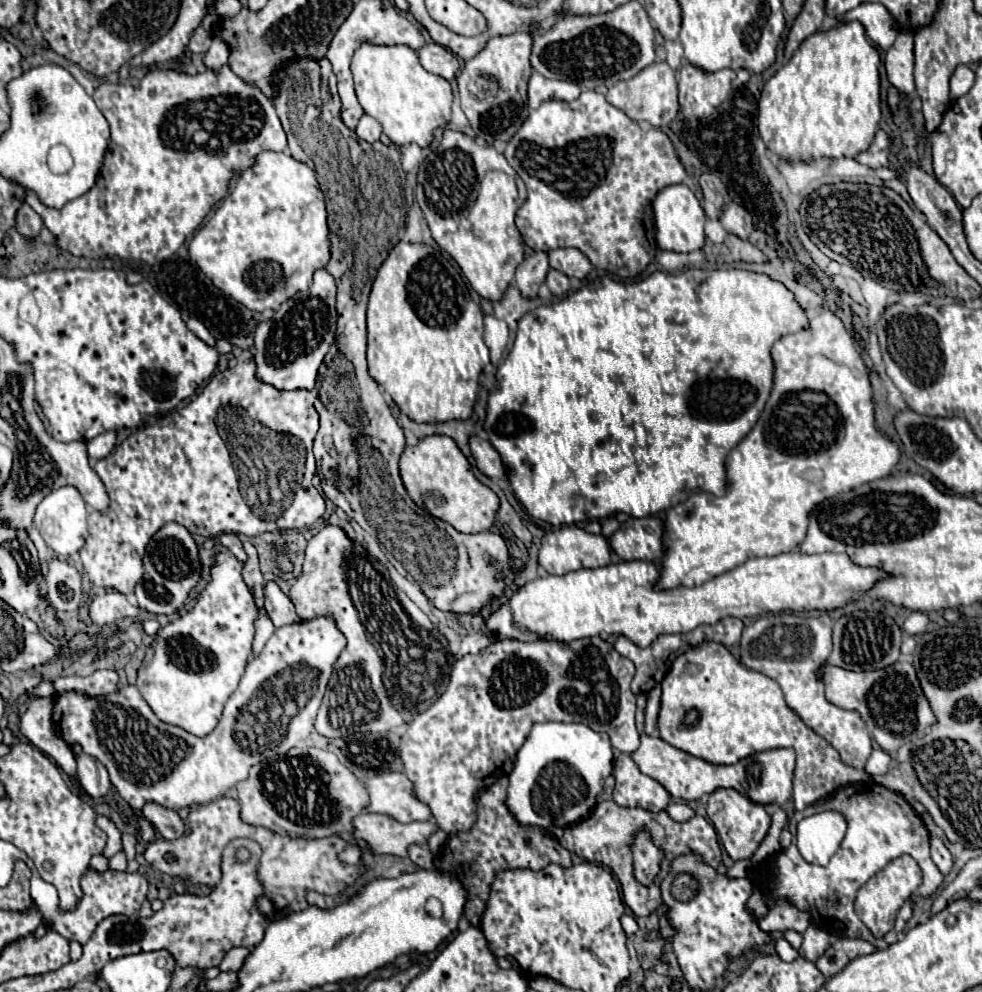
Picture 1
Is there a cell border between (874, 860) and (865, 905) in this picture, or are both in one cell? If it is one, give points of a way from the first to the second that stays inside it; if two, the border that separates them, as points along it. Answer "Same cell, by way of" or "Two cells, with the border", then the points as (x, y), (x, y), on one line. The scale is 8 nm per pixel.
Two cells, with the border (856, 899), (860, 887), (870, 877), (873, 877), (878, 871), (887, 867), (894, 859), (902, 855), (912, 857), (921, 869), (922, 880), (917, 890)

